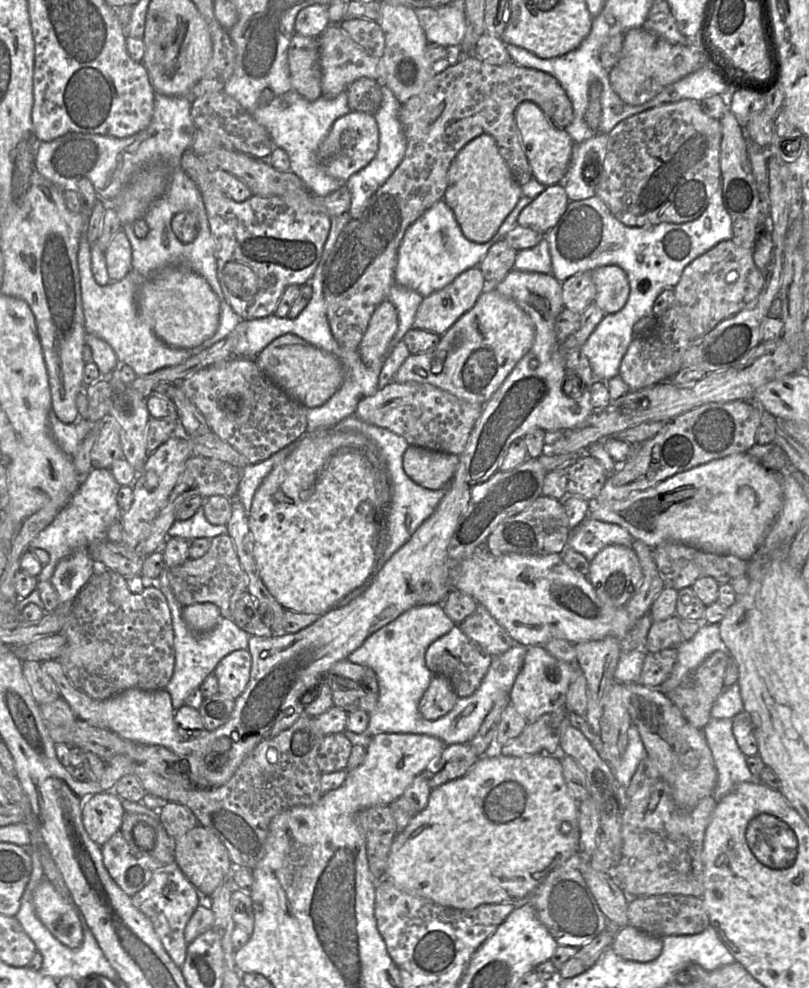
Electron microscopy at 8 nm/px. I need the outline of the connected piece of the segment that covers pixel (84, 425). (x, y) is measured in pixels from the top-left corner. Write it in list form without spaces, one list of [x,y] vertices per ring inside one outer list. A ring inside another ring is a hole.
[[[50,410],[48,420],[54,440],[62,451],[71,456],[87,434],[92,431],[93,423],[83,417],[80,417],[77,422],[65,424]]]

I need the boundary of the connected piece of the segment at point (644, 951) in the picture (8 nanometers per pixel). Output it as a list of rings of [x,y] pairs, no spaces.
[[[627,925],[618,929],[610,947],[625,960],[651,962],[662,951],[662,937],[648,934]]]

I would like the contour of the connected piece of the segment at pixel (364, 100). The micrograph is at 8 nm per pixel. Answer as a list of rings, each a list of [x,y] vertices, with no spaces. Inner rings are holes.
[[[369,78],[353,82],[346,90],[351,112],[363,112],[374,116],[383,99],[381,84],[380,81]]]

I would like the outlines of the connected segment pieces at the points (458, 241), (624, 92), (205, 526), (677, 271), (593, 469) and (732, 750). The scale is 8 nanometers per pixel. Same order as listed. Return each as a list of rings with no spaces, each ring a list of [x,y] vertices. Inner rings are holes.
[[[522,196],[495,236],[488,242],[476,243],[465,237],[444,199],[439,200],[405,231],[398,249],[395,283],[418,292],[424,298],[444,288],[462,272],[478,267],[489,248],[518,225],[517,219],[521,211],[531,201],[532,199]]]
[[[641,27],[625,34],[621,57],[609,76],[612,88],[621,100],[637,106],[701,68],[708,68],[708,63],[698,44],[674,44]]]
[[[203,507],[187,520],[175,520],[167,532],[167,537],[179,537],[188,541],[195,538],[212,539],[220,534],[227,534],[227,526],[213,525],[204,515]]]
[[[721,187],[698,218],[681,224],[628,227],[613,216],[597,195],[568,203],[557,224],[545,235],[549,242],[553,276],[564,282],[577,273],[617,265],[626,272],[630,284],[624,307],[615,313],[605,314],[582,346],[595,379],[608,381],[618,375],[621,360],[633,340],[636,322],[653,314],[657,296],[665,289],[676,286],[688,264],[718,243],[733,238],[732,221],[723,204]]]
[[[584,455],[568,468],[567,491],[570,496],[595,500],[606,480],[607,473],[602,464],[590,455]]]
[[[711,718],[704,726],[703,733],[717,770],[717,784],[712,794],[716,803],[730,793],[737,784],[758,780],[749,771],[746,764],[747,757],[737,745],[732,732],[731,718]]]

